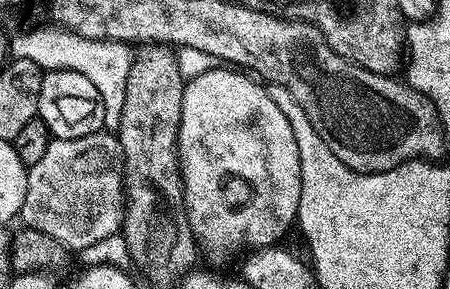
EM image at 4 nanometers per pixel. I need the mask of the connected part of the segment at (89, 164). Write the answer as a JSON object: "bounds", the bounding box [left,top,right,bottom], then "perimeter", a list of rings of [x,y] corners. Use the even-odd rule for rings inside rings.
{"bounds":[19,132,127,250],"perimeter":[[[98,132],[78,138],[53,138],[47,144],[47,152],[43,152],[39,164],[28,167],[26,178],[27,192],[19,215],[20,221],[51,236],[58,247],[89,250],[107,241],[116,230],[118,233],[122,229],[127,207],[125,157],[116,133]]]}

